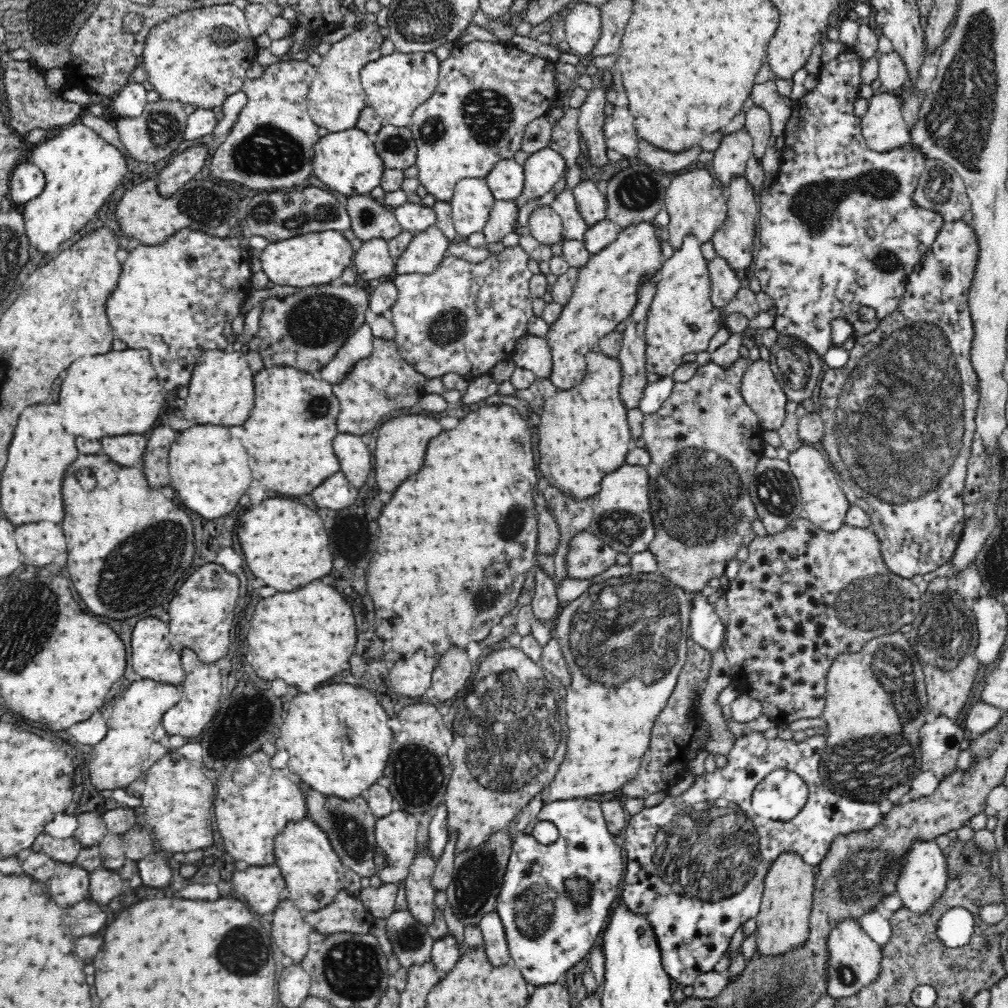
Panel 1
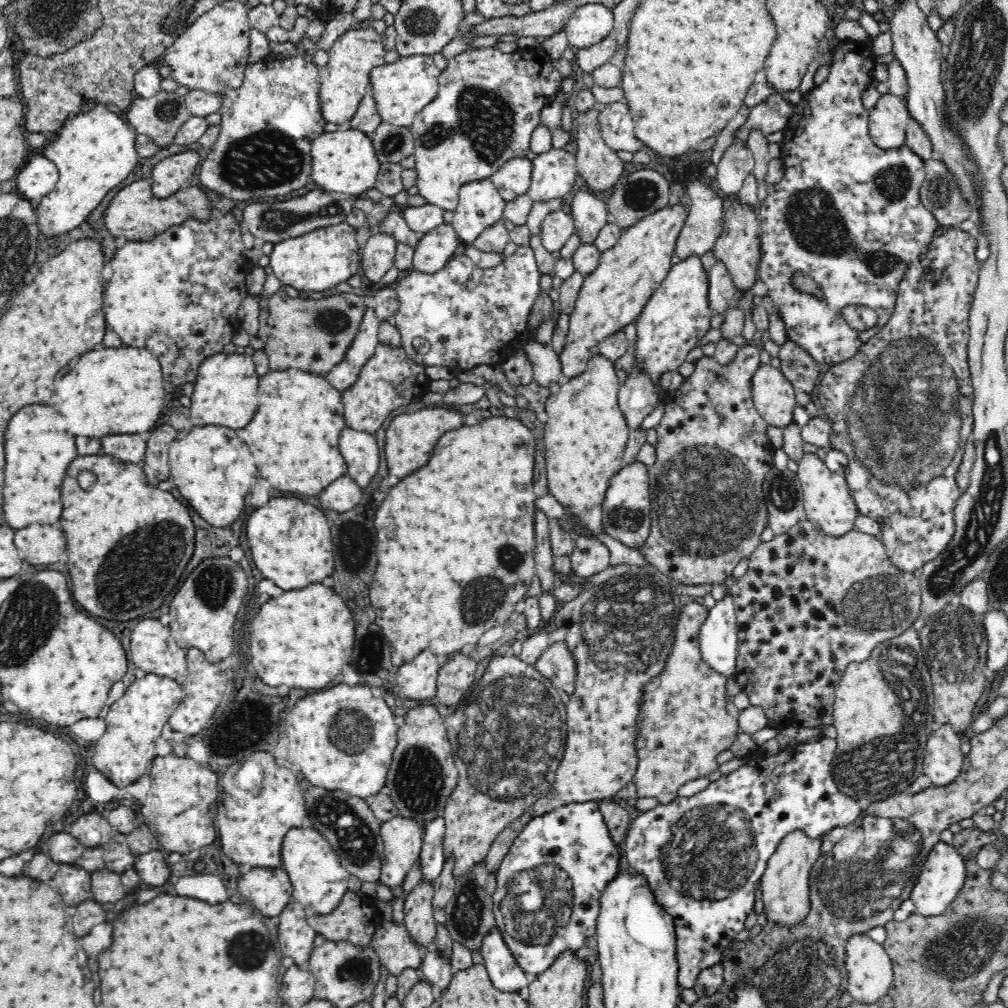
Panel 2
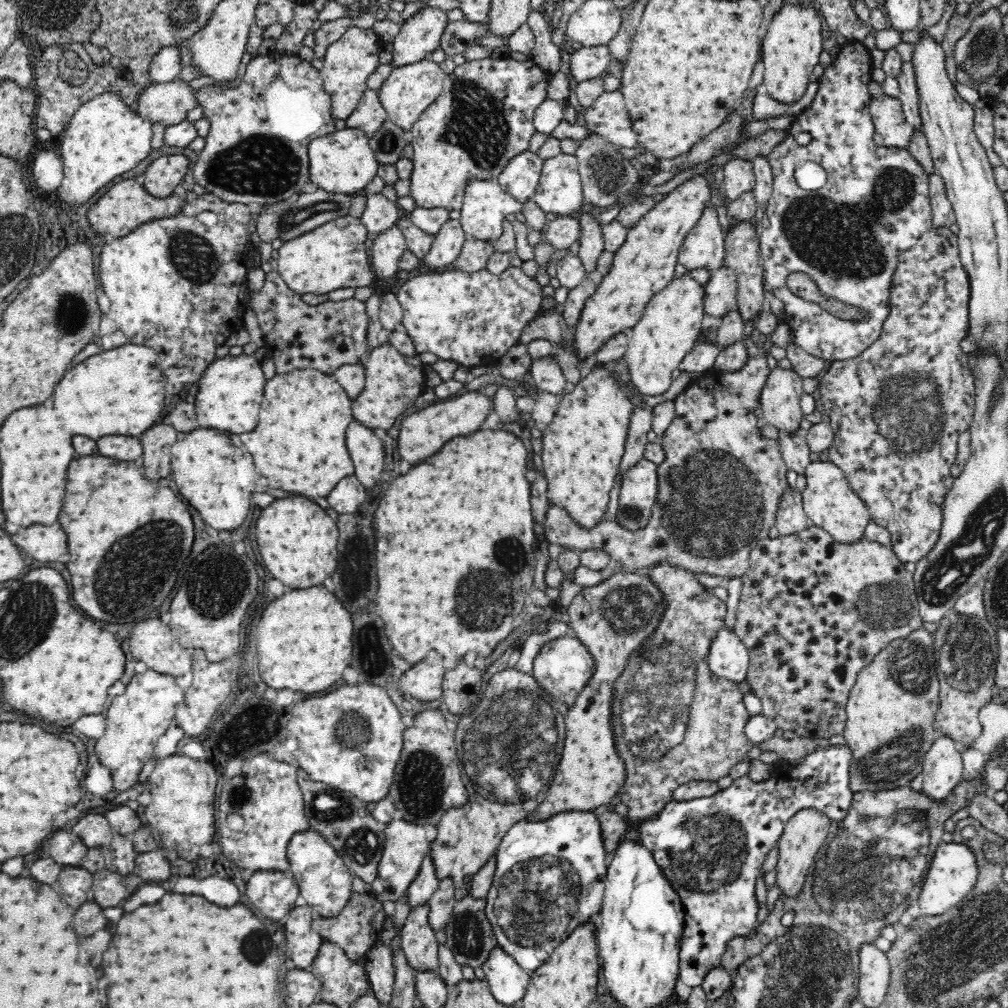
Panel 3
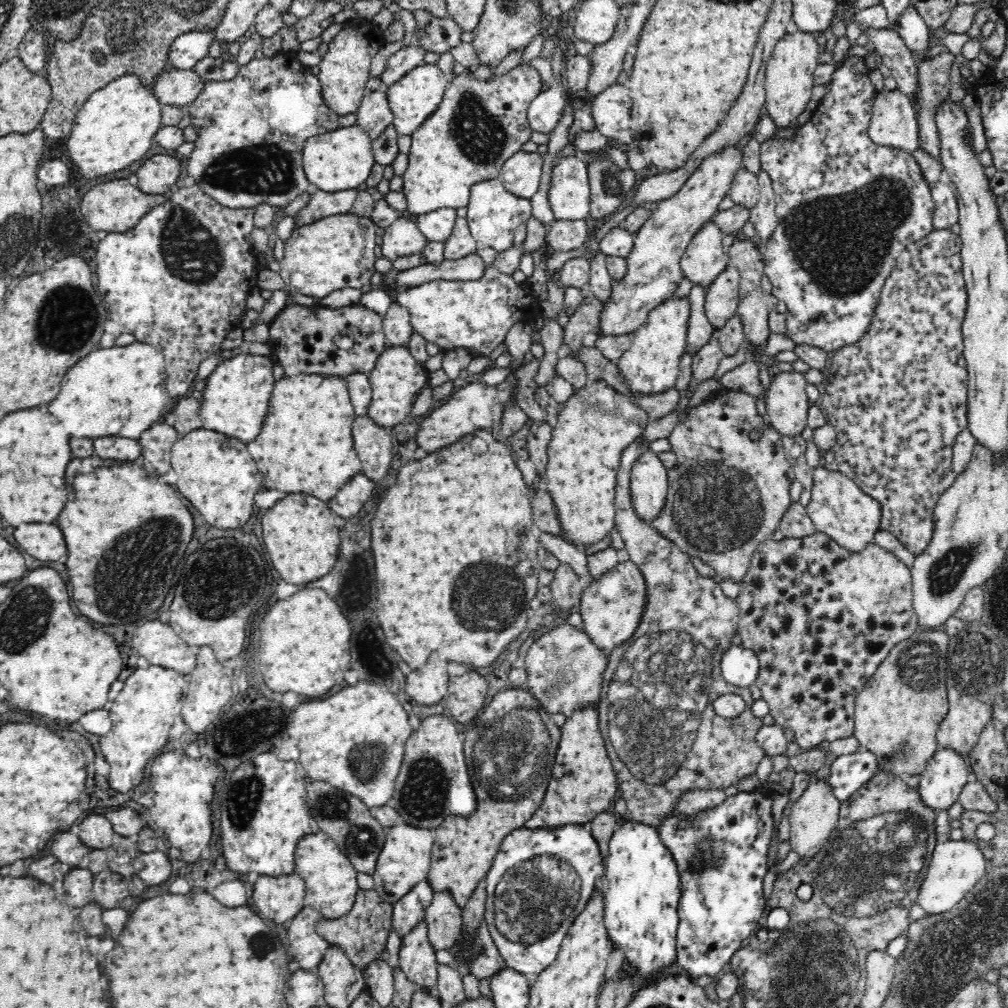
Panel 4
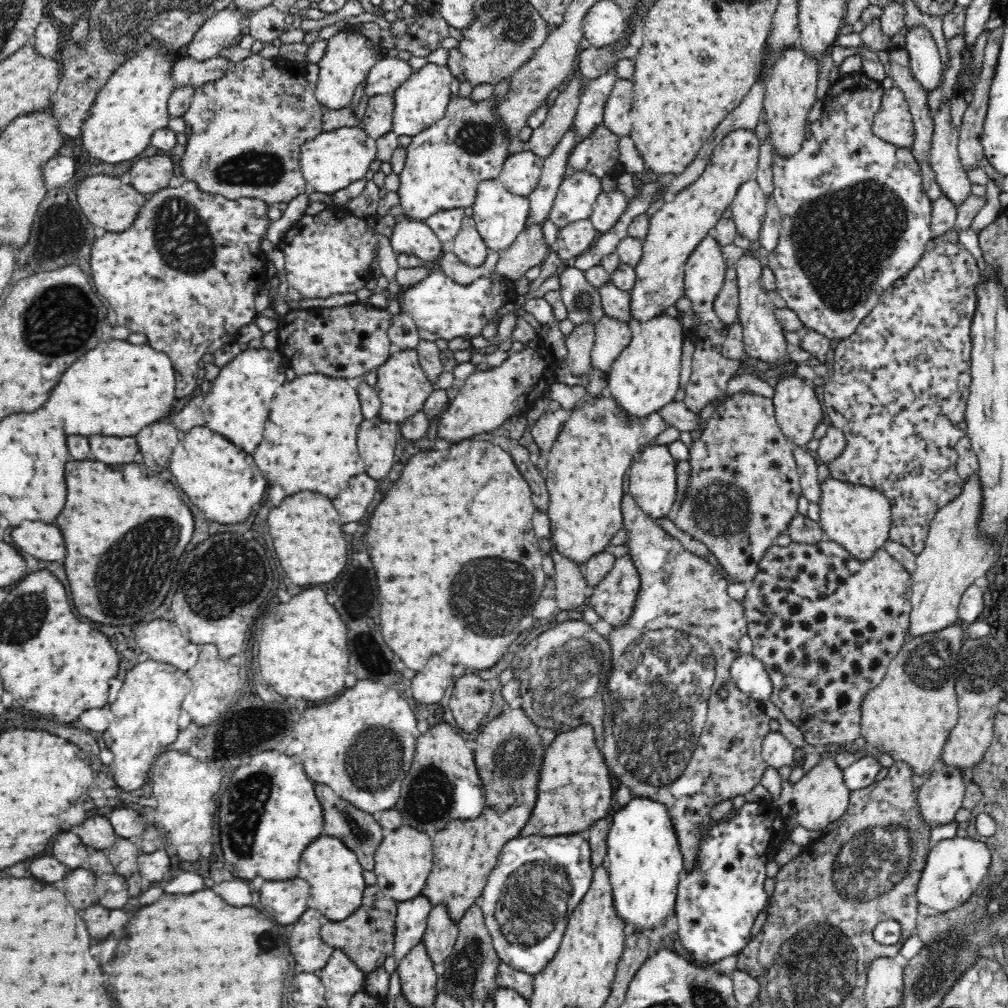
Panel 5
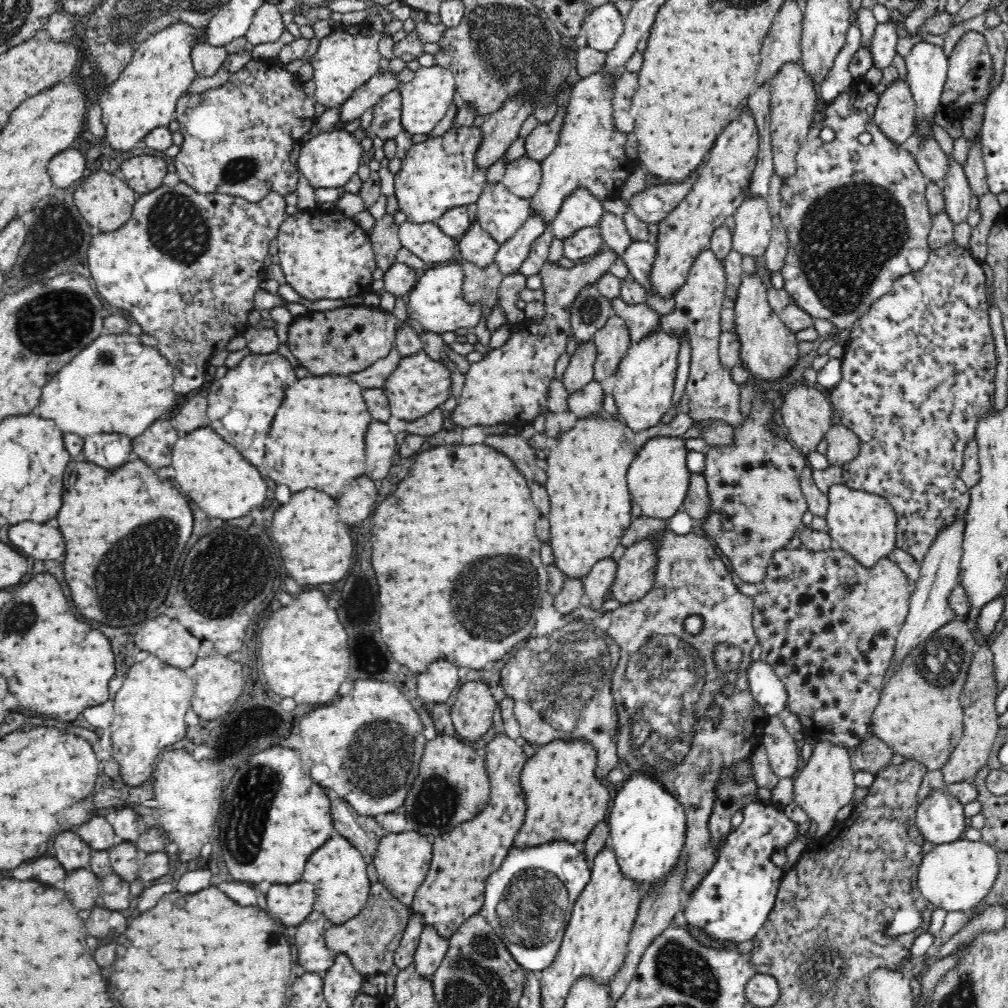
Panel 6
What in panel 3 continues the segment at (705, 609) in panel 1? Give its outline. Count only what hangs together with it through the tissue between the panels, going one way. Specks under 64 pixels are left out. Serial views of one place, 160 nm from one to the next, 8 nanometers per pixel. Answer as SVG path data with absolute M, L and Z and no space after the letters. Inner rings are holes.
M725 625L710 642L707 662L714 675L738 684L747 677L750 656L740 637Z

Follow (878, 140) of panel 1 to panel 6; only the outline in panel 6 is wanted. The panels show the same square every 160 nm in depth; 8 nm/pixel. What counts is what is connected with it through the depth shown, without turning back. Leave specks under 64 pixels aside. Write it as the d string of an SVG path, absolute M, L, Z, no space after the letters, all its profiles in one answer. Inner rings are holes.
M896 80L879 96L873 121L892 142L902 144L917 130L916 104L909 86Z

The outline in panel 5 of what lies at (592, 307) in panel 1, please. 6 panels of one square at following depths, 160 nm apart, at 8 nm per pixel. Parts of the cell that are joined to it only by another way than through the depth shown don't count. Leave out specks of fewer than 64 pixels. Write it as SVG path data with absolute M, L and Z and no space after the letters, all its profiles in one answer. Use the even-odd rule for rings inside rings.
M736 130L730 136L726 136L720 146L716 148L714 154L710 156L710 162L706 164L704 172L699 178L686 186L681 192L678 192L673 198L667 199L661 208L649 217L649 228L646 238L642 241L642 256L638 264L634 267L635 278L630 292L630 320L634 319L644 324L652 320L658 314L675 304L675 302L684 295L684 267L689 254L700 244L704 237L712 233L718 220L722 218L724 210L732 204L738 188L751 178L755 178L756 168L758 166L758 142L759 138L752 130Z

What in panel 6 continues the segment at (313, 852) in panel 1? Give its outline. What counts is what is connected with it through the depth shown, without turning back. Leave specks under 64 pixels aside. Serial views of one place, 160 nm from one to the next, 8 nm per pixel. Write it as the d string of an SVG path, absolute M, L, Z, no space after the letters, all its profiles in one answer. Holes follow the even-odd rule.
M336 834L336 838L330 838L322 848L318 848L318 852L314 852L314 856L310 856L304 880L312 882L316 890L314 910L322 912L330 924L344 924L364 908L371 887L366 875L366 866L360 851L340 834Z

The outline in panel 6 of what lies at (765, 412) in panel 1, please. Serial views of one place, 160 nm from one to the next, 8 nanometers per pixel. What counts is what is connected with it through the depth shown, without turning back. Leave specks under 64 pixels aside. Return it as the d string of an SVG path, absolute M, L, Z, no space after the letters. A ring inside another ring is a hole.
M805 381L793 386L784 394L781 408L783 426L787 428L786 438L792 442L805 456L815 450L825 432L833 425L832 405L822 391Z

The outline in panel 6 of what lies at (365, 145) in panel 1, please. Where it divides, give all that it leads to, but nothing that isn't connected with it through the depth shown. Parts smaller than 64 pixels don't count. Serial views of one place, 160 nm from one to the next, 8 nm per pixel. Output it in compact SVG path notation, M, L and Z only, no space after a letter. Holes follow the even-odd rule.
M344 129L328 130L320 133L301 146L296 165L301 175L314 188L343 188L356 178L358 168L363 162L363 145L354 133Z

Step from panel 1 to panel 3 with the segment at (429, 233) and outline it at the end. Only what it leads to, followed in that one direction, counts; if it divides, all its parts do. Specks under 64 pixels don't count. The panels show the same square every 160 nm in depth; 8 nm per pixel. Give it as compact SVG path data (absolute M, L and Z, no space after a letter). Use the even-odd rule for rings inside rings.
M448 219L442 228L432 235L432 246L428 254L420 258L426 268L431 270L448 267L460 256L464 241L468 238L458 219Z

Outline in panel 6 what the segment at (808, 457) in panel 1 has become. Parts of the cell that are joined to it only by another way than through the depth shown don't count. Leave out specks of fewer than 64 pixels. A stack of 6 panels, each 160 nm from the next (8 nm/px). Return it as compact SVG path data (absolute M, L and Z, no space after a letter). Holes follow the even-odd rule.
M844 484L830 485L825 494L828 510L824 516L827 523L824 530L836 540L841 550L848 552L865 568L873 568L878 560L890 556L896 547L897 516L886 497Z

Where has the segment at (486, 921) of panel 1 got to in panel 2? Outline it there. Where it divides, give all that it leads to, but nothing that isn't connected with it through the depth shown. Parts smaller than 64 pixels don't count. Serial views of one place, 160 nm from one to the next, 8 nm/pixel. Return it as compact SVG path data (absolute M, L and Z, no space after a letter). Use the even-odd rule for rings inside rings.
M496 926L484 936L480 950L493 985L506 992L528 986L526 973L520 968L502 933Z

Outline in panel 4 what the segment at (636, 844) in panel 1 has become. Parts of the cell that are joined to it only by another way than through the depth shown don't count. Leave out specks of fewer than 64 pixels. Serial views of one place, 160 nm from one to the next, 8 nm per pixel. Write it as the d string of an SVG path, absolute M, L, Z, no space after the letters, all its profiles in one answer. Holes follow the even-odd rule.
M860 749L853 753L839 755L828 767L826 785L842 804L849 800L862 784L866 784L877 770L876 755L870 751ZM763 786L754 788L752 791L738 791L735 794L726 796L725 800L715 808L710 808L700 812L694 812L694 814L671 814L669 817L664 818L660 824L654 826L654 829L658 831L658 837L662 845L670 851L674 863L676 863L676 868L678 871L678 877L680 877L680 888L681 888L681 899L678 907L679 914L679 925L677 928L677 965L686 971L690 980L696 982L701 976L716 976L726 964L729 964L730 958L734 952L742 946L744 940L753 937L758 928L758 918L762 916L764 908L766 908L766 900L764 899L764 894L762 893L762 880L766 875L766 856L768 856L768 846L772 842L772 832L774 828L772 824L773 821L773 802L770 798L770 791ZM681 821L686 822L686 826L681 830L676 828L676 824Z

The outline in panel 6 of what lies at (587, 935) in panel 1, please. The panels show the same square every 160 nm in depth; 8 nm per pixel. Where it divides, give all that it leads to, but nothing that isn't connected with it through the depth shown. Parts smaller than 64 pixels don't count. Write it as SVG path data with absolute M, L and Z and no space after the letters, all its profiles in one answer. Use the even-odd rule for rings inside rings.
M552 840L528 848L512 848L502 862L502 868L493 872L486 882L484 904L478 910L520 967L526 971L544 970L554 962L570 920L571 912L580 893L591 879L591 865L586 860L584 845Z

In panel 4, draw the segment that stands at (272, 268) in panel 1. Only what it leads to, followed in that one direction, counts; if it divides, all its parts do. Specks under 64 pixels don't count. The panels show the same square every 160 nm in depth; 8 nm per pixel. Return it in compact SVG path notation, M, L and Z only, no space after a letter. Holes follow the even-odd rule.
M354 213L339 214L322 217L320 220L309 225L294 227L291 237L285 242L283 258L280 259L279 273L283 282L289 286L289 292L306 294L321 298L328 296L341 288L359 288L372 284L372 276L376 274L374 249L378 246L379 238L374 233L376 225L370 217L361 217Z

